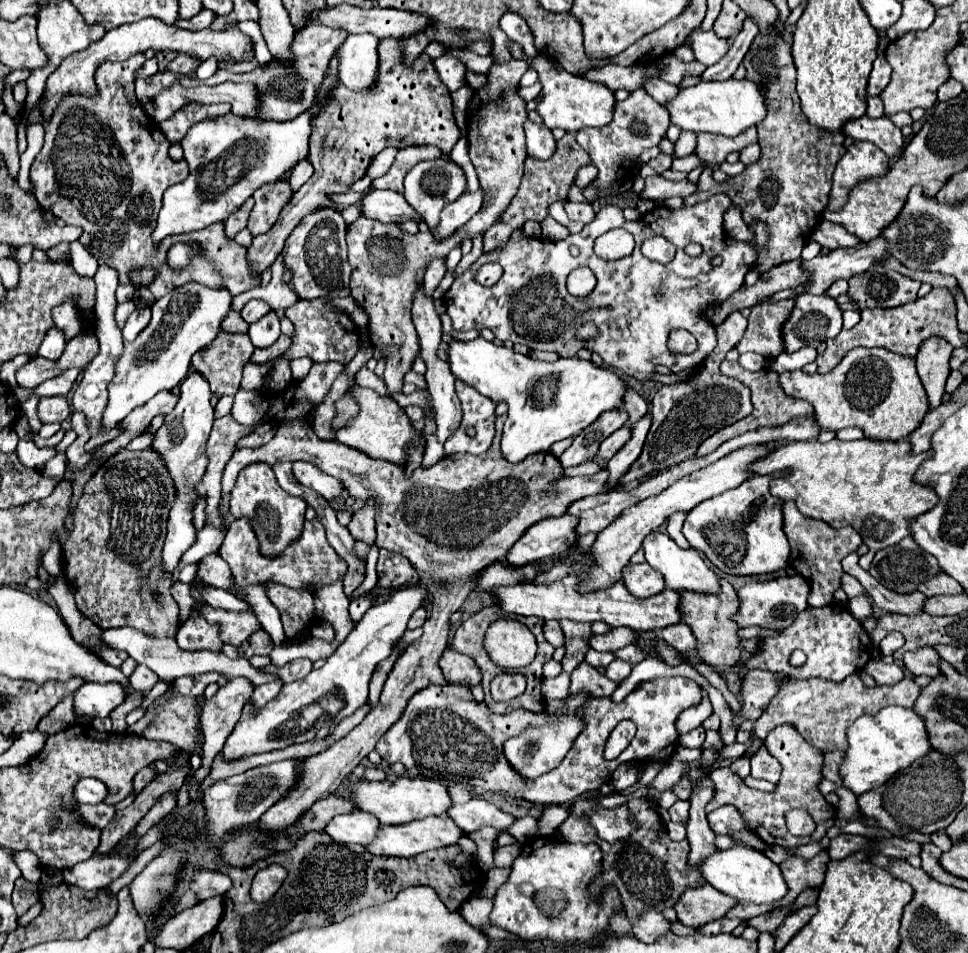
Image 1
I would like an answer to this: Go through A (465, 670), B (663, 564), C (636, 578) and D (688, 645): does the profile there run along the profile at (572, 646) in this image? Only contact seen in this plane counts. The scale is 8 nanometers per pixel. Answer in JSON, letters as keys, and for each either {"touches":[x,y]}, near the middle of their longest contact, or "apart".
{"A":"apart","B":"apart","C":"apart","D":"apart"}

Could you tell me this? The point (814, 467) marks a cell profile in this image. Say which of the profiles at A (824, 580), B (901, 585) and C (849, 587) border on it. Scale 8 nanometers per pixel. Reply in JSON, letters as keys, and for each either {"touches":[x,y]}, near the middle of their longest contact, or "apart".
{"A":{"touches":[823,520]},"B":{"touches":[892,545]},"C":"apart"}

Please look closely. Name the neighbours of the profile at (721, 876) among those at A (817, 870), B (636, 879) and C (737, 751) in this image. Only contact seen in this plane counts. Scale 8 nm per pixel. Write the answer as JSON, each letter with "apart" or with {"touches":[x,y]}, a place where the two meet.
{"A":{"touches":[786,883]},"B":{"touches":[702,875]},"C":"apart"}

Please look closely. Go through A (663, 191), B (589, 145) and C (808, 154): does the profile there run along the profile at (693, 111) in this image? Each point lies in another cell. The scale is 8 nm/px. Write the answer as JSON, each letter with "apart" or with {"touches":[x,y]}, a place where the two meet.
{"A":"apart","B":{"touches":[668,114]},"C":{"touches":[764,98]}}

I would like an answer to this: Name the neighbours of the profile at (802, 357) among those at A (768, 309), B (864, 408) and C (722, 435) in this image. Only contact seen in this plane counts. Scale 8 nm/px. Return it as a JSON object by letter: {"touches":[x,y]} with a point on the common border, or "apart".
{"A":{"touches":[776,355]},"B":{"touches":[790,371]},"C":{"touches":[773,369]}}

